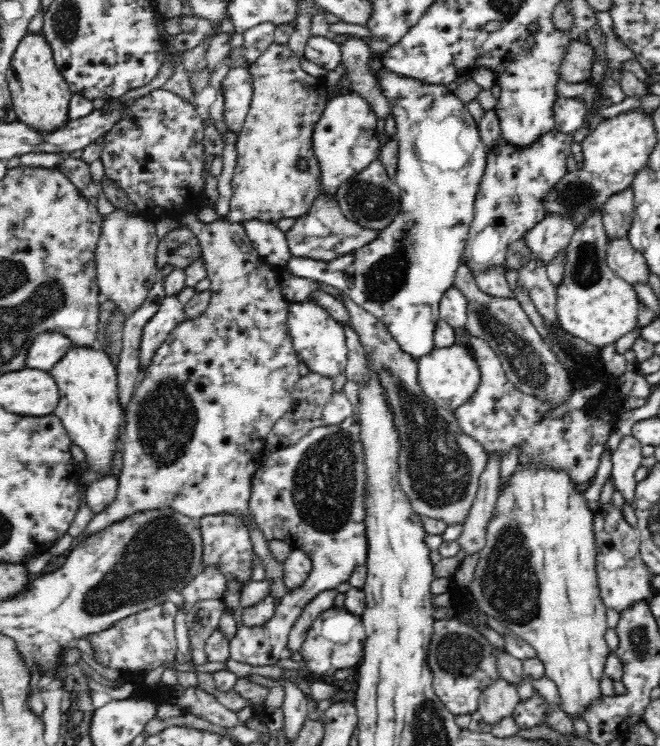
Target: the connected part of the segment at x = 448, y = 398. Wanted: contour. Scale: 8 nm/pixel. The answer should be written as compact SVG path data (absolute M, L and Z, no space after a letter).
M454 343L446 348L435 348L430 355L416 359L418 363L418 380L421 390L440 407L455 412L466 404L476 392L481 381L481 372L476 359L470 355L465 345Z

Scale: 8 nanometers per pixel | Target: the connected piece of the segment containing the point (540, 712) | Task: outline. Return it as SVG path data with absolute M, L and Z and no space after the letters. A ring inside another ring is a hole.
M534 688L532 696L520 699L509 716L520 729L542 724L547 726L547 716L551 711L551 706L552 704Z

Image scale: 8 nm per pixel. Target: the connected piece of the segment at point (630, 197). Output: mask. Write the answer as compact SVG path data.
M631 186L607 198L600 212L609 238L627 236L635 208L634 193Z

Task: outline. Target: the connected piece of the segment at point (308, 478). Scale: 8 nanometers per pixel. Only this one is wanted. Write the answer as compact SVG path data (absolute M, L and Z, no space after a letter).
M353 411L350 416L346 416L344 420L337 426L336 424L332 425L322 425L312 430L306 432L306 436L302 436L296 444L290 444L284 448L271 448L268 447L266 450L263 460L256 470L251 488L251 498L250 500L250 511L252 511L252 517L254 521L258 523L258 527L262 529L264 537L270 542L272 540L278 540L288 544L293 550L302 550L306 552L306 555L310 557L312 569L310 576L303 586L296 587L294 590L288 590L288 592L282 598L281 603L275 607L274 616L265 624L259 627L241 627L237 630L236 636L232 642L229 642L230 652L229 658L240 663L248 664L250 666L276 666L276 663L281 660L287 653L287 643L288 635L290 634L290 628L294 626L296 618L300 616L300 612L304 610L304 606L316 596L322 590L332 590L335 589L342 583L348 583L352 574L355 572L356 568L360 566L366 566L367 564L367 554L368 554L368 531L366 531L366 500L367 494L367 464L365 463L364 458L364 447L361 441L361 428L360 428L360 419L359 414L356 411Z

